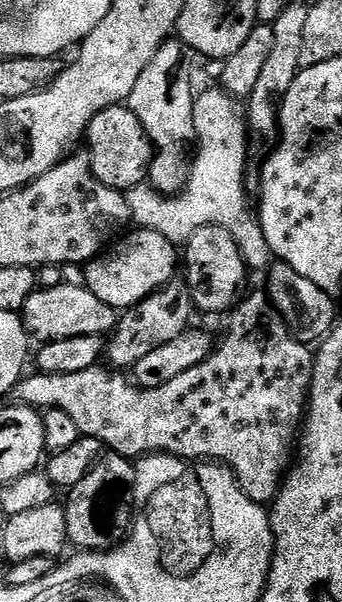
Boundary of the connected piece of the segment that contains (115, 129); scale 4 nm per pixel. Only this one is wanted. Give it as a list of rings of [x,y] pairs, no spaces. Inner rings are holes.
[[[125,105],[104,108],[86,129],[84,143],[90,149],[88,169],[94,179],[108,188],[125,192],[134,186],[141,186],[150,170],[150,161],[154,157],[154,147],[144,132],[140,120]]]

